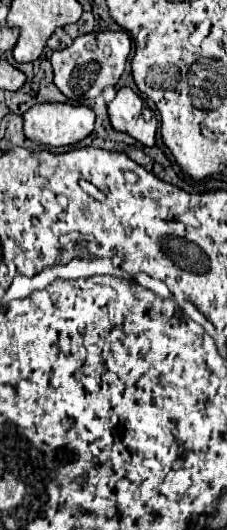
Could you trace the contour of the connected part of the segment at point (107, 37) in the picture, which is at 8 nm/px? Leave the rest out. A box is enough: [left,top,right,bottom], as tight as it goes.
[53,31,131,103]

